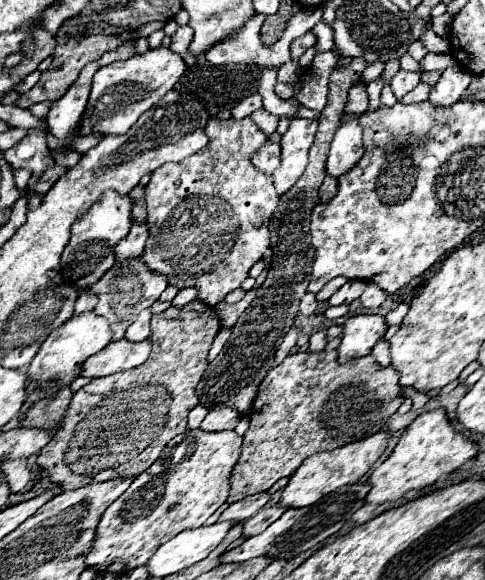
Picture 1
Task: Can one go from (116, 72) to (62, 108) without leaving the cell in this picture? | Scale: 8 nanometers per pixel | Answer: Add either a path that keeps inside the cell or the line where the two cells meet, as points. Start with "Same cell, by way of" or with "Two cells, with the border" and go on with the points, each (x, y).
Two cells, with the border (78, 135), (78, 124), (81, 122), (83, 111), (87, 106), (93, 77), (97, 74), (97, 71), (111, 65), (111, 63), (130, 59), (135, 54)

